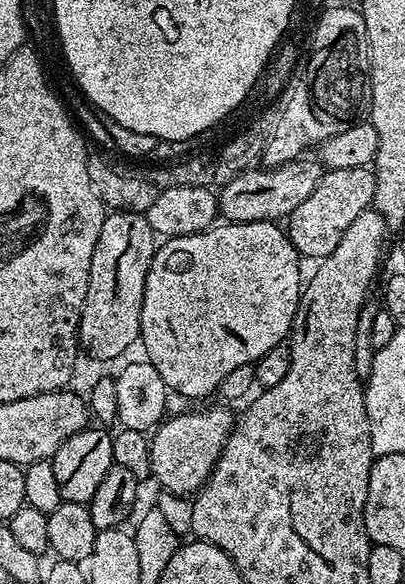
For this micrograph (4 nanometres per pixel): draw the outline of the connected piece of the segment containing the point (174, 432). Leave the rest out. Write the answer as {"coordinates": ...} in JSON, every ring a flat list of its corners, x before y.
{"coordinates":[[203,408,200,412,173,416,164,419,150,437,151,476,160,489,186,497,198,493,209,478,231,429,235,427,236,417,231,416,227,408]]}

